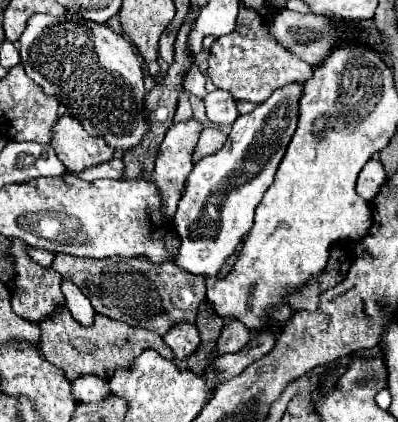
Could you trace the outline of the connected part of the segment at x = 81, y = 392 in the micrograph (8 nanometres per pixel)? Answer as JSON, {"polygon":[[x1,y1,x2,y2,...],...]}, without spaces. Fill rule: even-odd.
{"polygon":[[81,376,79,380,73,380,75,402,95,404,99,400,105,400,107,394,109,394,109,384,105,380,99,380,97,376]]}

